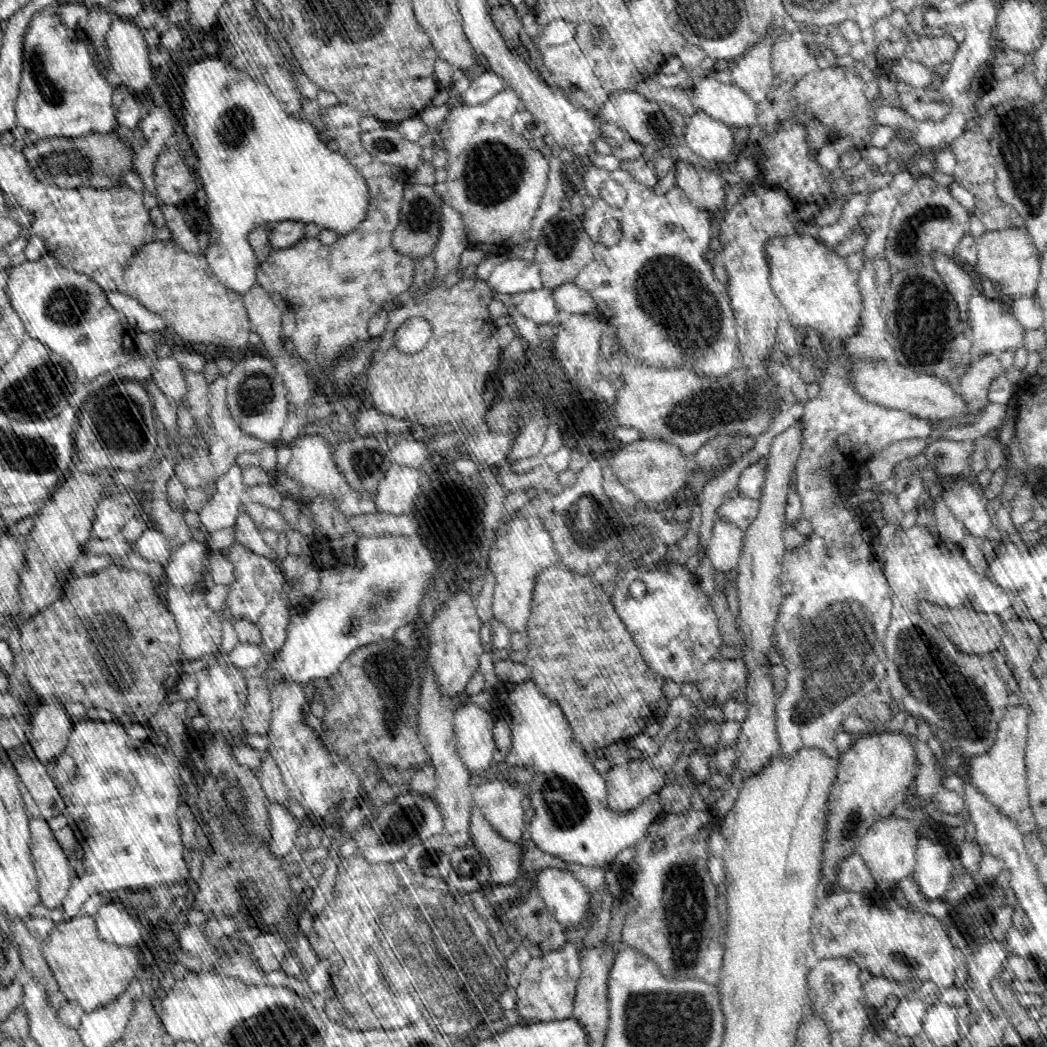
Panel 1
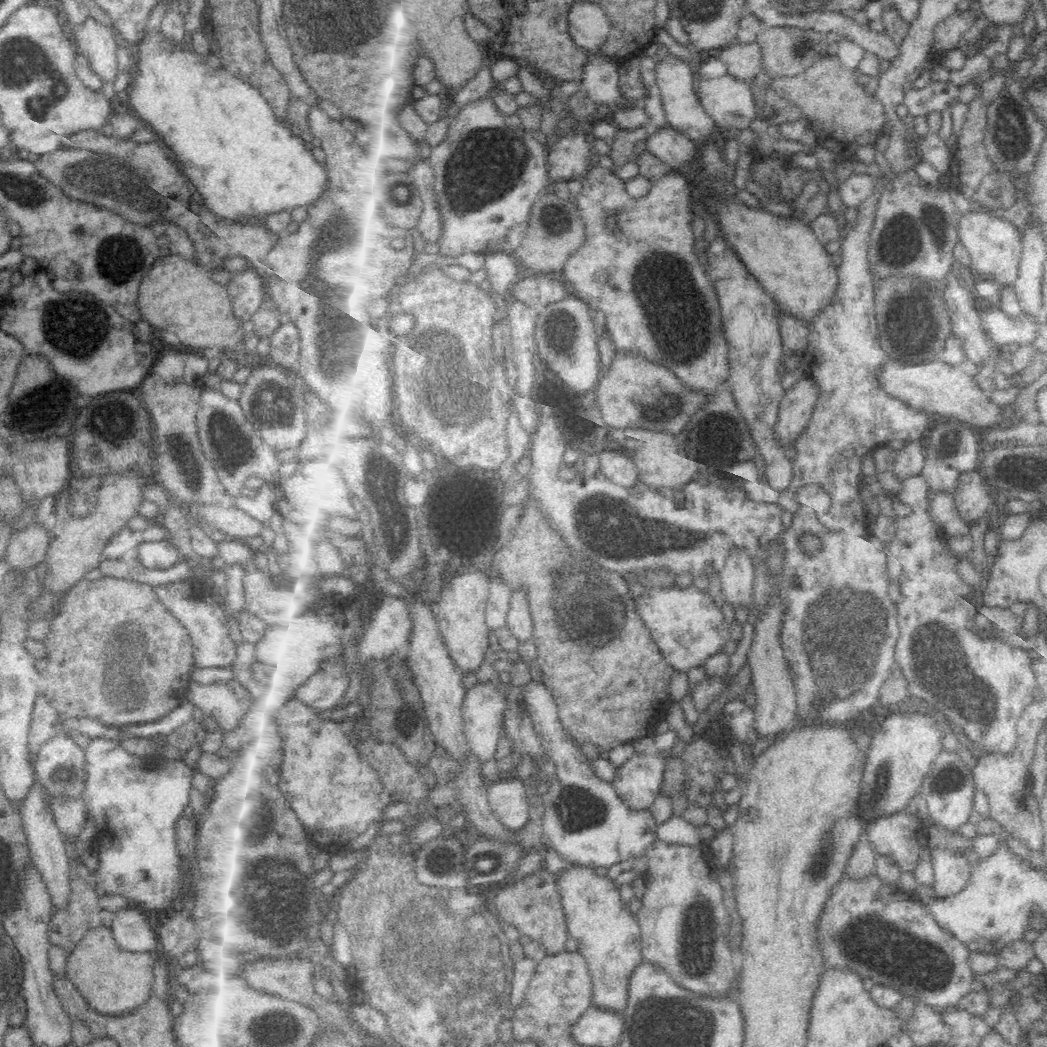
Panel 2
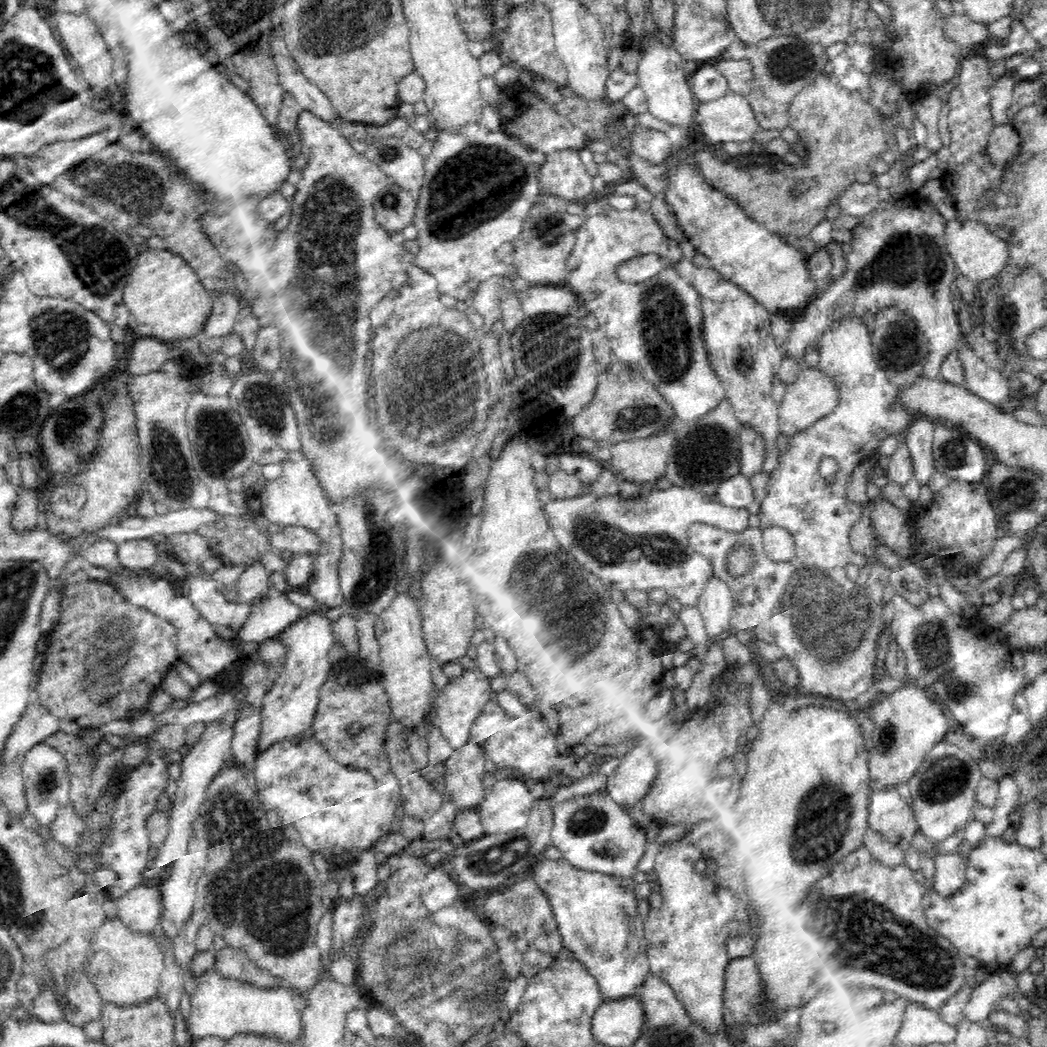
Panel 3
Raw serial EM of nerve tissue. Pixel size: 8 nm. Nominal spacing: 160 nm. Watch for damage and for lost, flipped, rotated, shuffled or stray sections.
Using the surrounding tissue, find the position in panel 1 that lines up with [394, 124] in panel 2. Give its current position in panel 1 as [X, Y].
[407, 137]

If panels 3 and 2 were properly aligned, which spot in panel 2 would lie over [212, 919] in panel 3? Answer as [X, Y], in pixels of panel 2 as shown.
[210, 931]

